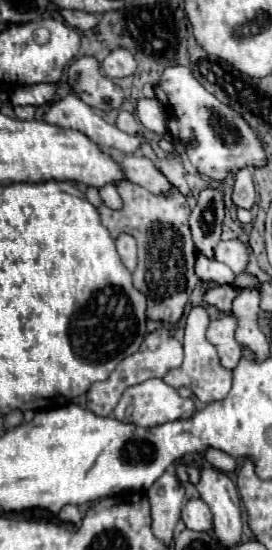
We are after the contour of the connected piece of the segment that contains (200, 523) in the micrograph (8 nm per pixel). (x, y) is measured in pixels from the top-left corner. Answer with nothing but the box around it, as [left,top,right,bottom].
[183,498,213,532]

